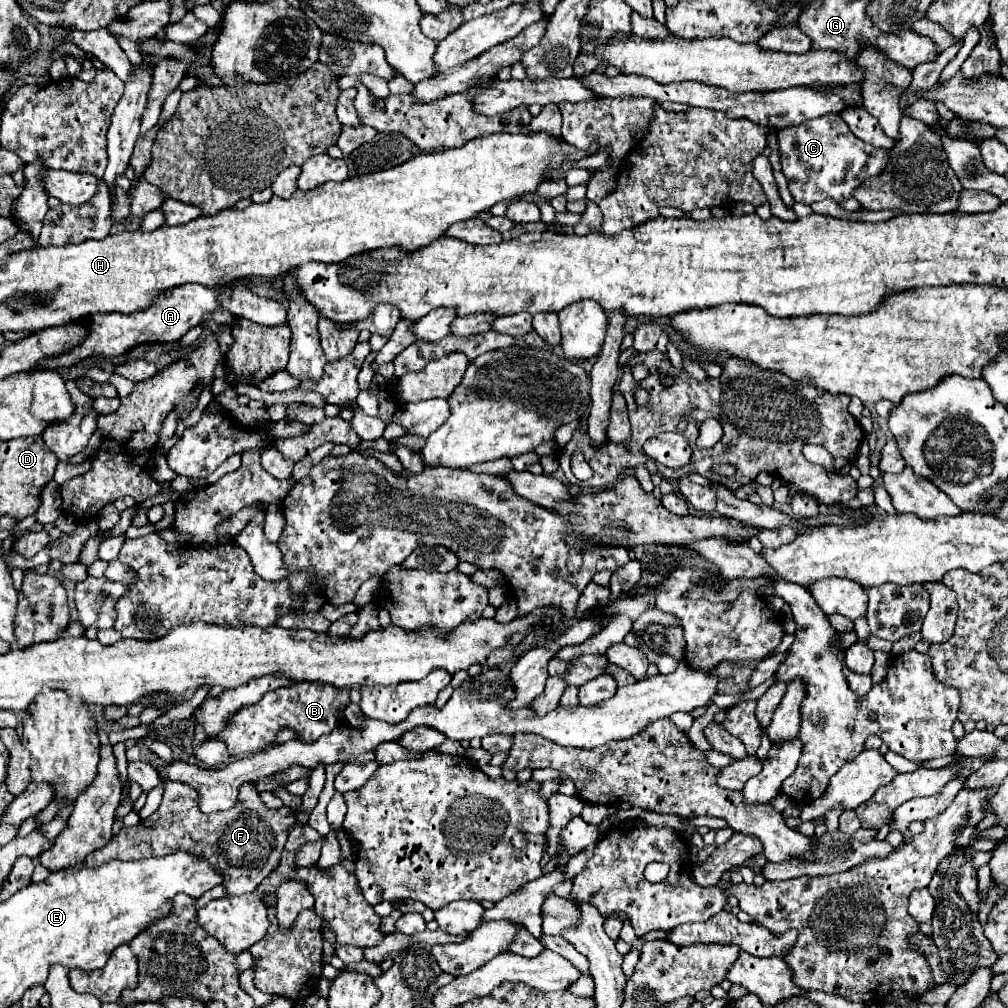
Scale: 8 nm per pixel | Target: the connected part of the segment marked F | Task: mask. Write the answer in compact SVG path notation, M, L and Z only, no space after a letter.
M166 783L164 799L158 811L134 827L122 829L118 835L110 839L106 847L90 853L86 857L86 867L98 867L112 859L132 861L132 859L144 859L144 857L170 855L176 851L192 851L204 857L206 861L210 861L210 865L216 867L218 873L222 873L224 887L228 889L230 895L244 895L244 893L256 891L256 887L278 867L288 831L294 827L294 823L296 823L296 811L292 811L290 807L268 809L262 803L260 795L256 791L250 791L250 787L242 787L242 799L238 799L238 807L234 807L234 811L218 811L214 815L202 815L198 813L198 801L196 801L194 791L190 791L190 787L182 787L182 783Z

